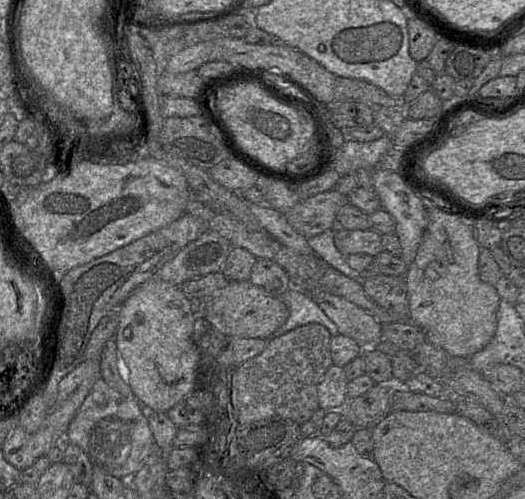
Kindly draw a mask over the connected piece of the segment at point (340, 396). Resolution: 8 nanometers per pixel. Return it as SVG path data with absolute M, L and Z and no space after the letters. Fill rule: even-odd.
M330 366L318 385L319 408L325 411L342 410L347 403L347 383L343 367Z

